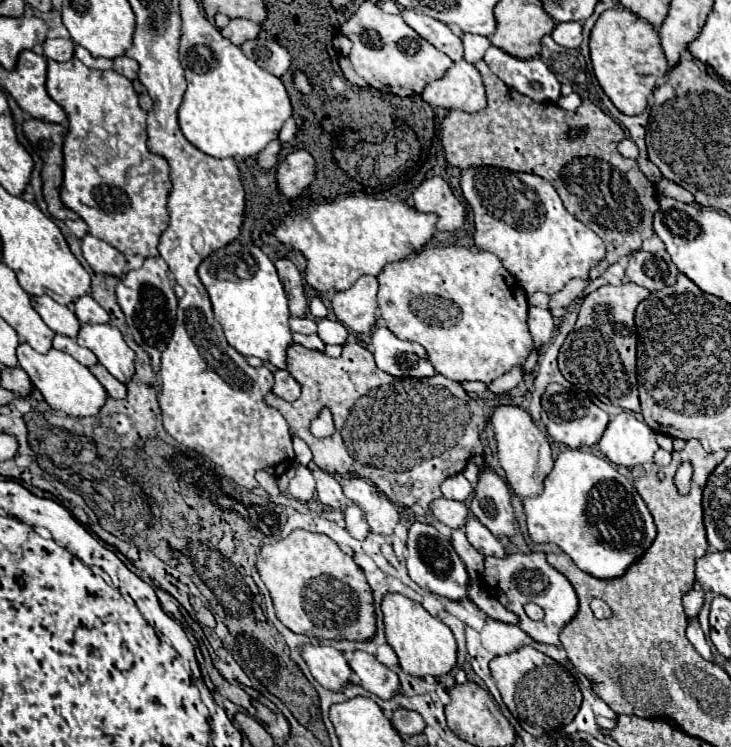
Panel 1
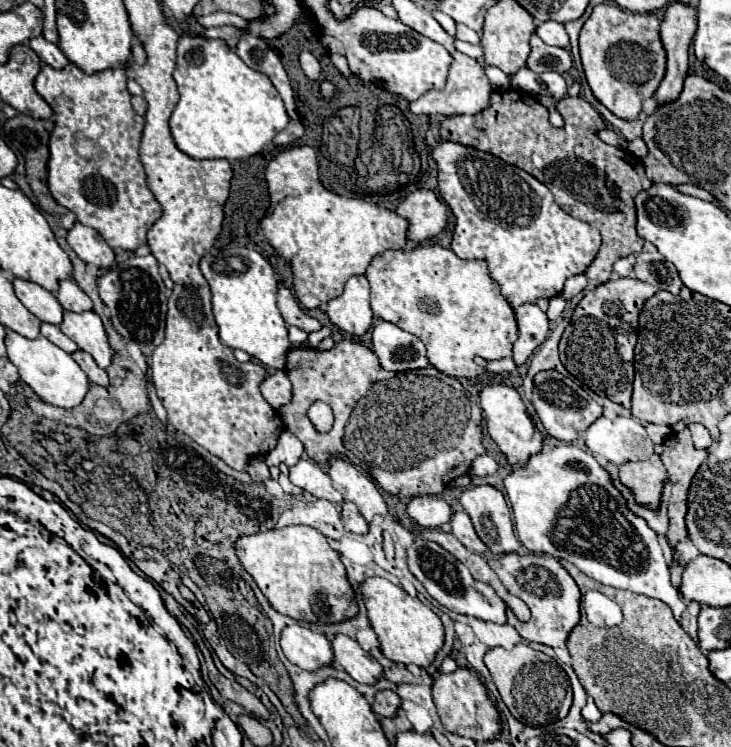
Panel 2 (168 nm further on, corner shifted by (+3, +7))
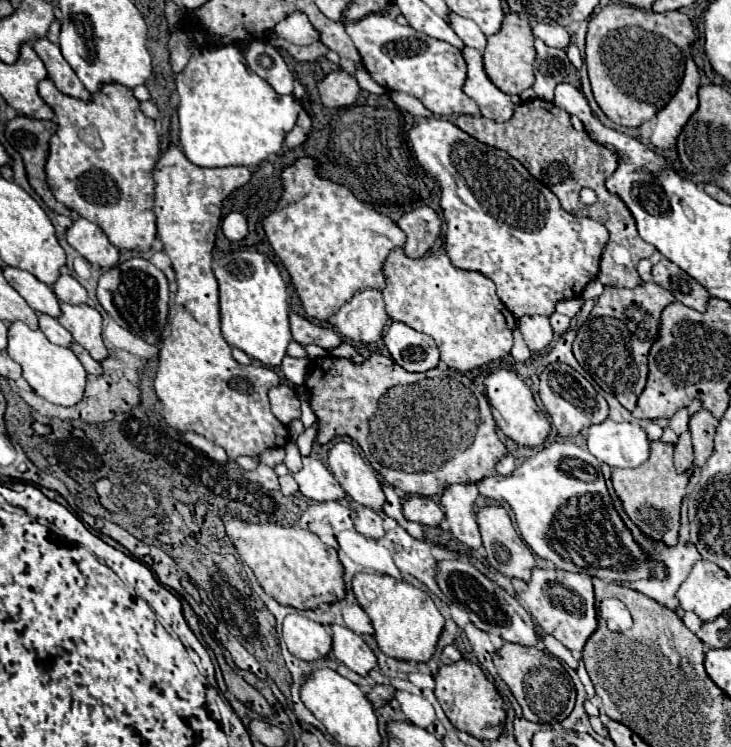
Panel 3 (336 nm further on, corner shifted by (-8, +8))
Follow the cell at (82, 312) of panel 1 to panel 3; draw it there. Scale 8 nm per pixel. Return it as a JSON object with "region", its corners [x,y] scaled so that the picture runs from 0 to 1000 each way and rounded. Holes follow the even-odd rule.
{"region":[[[86,359],[81,375],[73,380],[73,391],[83,404],[92,407],[116,407],[119,404],[119,388],[105,378],[105,372]]]}

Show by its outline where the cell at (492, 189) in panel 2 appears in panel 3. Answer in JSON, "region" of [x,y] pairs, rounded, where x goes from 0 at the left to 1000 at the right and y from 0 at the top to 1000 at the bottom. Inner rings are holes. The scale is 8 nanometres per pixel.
{"region":[[[601,155],[573,161],[560,174],[560,187],[573,220],[603,246],[603,278],[611,300],[609,327],[617,351],[633,361],[653,361],[669,369],[680,380],[680,396],[702,423],[754,423],[765,402],[792,399],[803,378],[817,372],[822,337],[833,321],[830,305],[817,295],[773,284],[765,265],[729,238],[710,214],[644,185],[617,161]]]}

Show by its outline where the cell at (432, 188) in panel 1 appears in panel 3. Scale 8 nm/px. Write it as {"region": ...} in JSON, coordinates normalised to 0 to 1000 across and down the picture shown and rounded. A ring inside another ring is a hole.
{"region":[[[573,276],[573,278],[551,286],[543,300],[557,313],[557,324],[554,324],[551,335],[562,345],[573,345],[601,319],[606,297],[603,297],[601,286],[590,276]]]}

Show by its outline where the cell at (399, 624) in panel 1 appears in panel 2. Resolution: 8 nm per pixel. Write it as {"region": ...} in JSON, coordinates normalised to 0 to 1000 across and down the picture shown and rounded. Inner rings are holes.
{"region":[[[525,772],[498,775],[492,780],[492,794],[506,837],[517,850],[523,877],[539,888],[566,888],[572,893],[585,893],[607,863],[607,839],[602,826],[588,818],[572,799],[561,799],[550,786],[534,780]]]}

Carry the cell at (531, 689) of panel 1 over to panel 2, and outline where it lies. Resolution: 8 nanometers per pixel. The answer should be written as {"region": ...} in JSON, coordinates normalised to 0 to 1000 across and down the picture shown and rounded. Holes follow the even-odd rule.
{"region":[[[711,861],[698,871],[687,866],[670,869],[662,877],[662,888],[684,925],[687,938],[709,965],[733,973],[750,973],[777,957],[777,949],[782,944],[782,920],[777,904],[755,880]]]}

